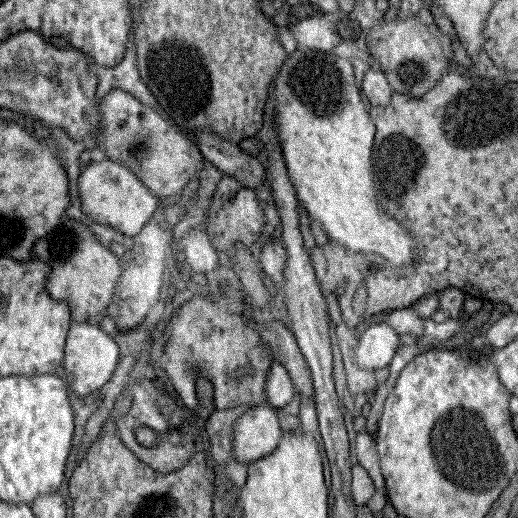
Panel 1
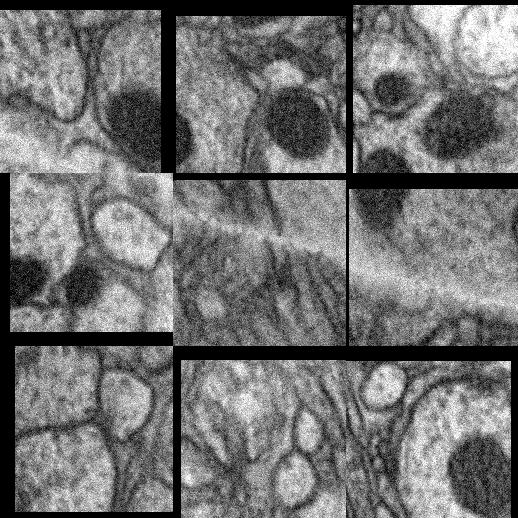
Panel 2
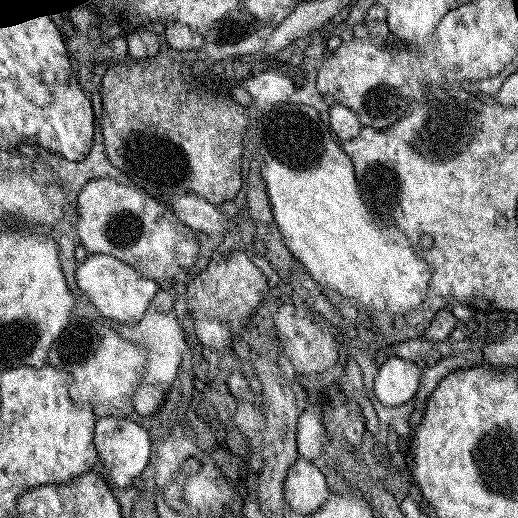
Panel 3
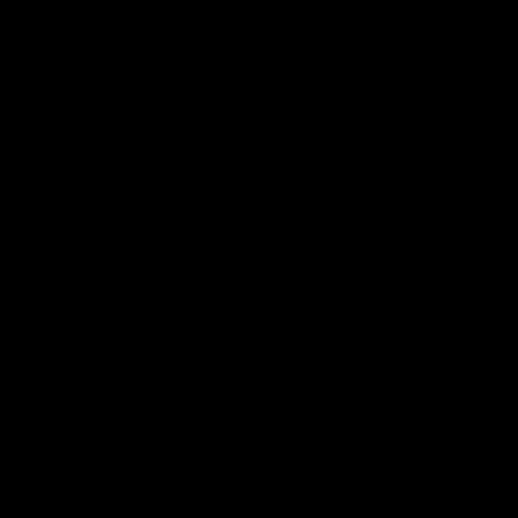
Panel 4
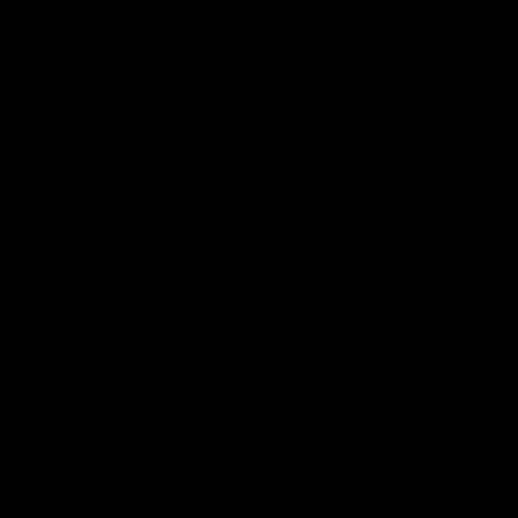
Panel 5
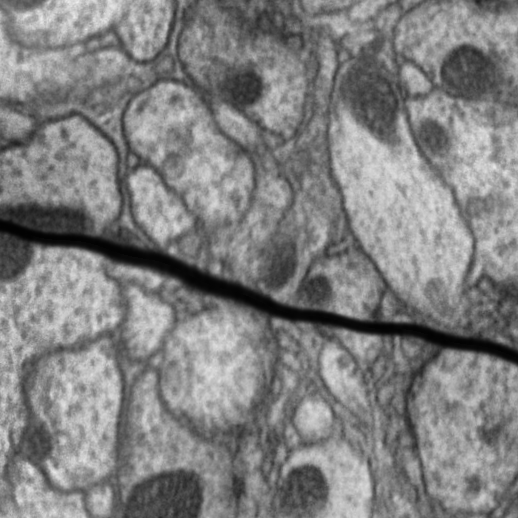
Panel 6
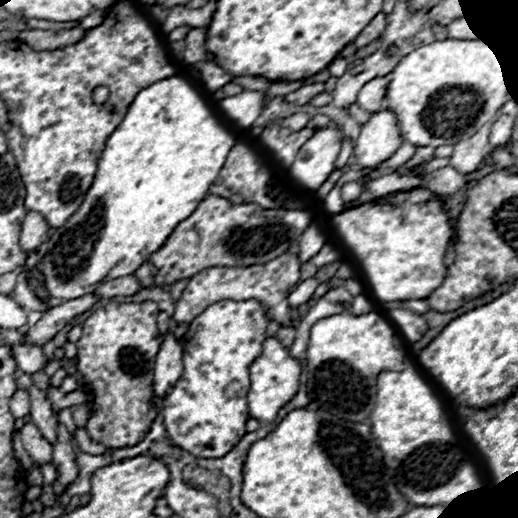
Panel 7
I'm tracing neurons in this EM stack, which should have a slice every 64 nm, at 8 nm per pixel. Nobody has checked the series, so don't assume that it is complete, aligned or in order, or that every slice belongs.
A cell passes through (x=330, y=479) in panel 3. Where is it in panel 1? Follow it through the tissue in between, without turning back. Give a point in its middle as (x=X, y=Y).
(x=287, y=422)

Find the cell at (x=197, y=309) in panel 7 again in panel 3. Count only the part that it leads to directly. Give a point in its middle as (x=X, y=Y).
(x=230, y=289)

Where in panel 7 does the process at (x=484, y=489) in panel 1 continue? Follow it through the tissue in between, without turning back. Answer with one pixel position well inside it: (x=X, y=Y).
(x=288, y=7)

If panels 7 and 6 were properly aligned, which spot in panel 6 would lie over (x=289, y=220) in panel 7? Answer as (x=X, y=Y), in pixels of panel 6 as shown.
(x=285, y=288)

